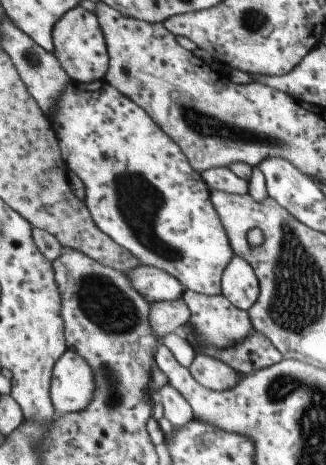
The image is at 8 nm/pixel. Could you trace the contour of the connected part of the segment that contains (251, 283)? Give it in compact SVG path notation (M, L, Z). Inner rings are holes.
M235 255L223 273L223 294L236 307L249 311L258 301L260 292L261 285L252 265Z

